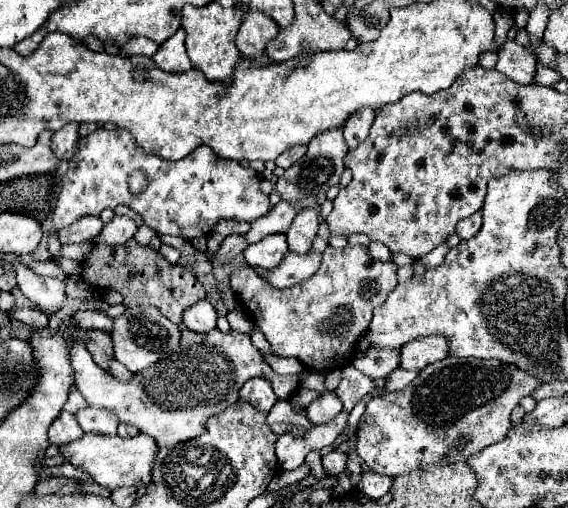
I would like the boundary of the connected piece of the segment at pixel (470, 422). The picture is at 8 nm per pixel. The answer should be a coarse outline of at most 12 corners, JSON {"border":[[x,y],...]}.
{"border":[[449,355],[377,395],[355,451],[387,477],[507,435],[539,385]]}

